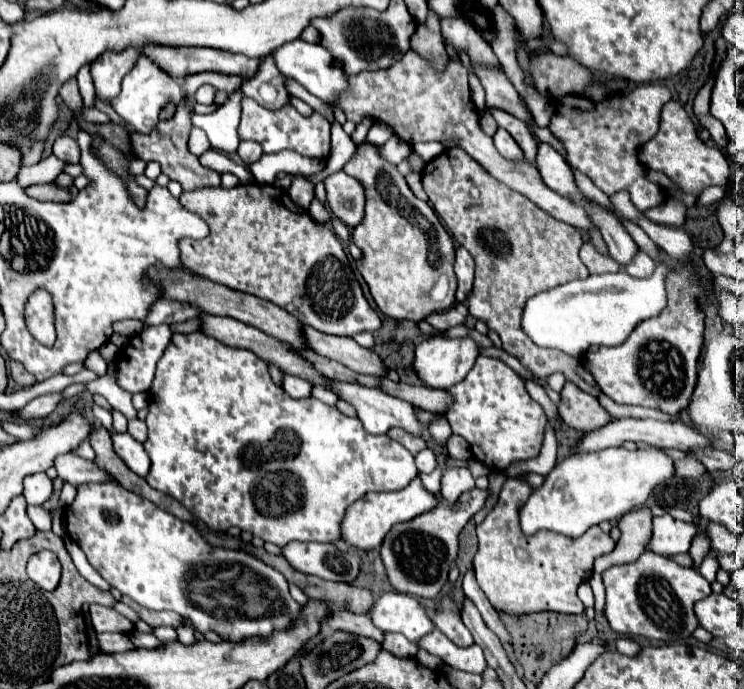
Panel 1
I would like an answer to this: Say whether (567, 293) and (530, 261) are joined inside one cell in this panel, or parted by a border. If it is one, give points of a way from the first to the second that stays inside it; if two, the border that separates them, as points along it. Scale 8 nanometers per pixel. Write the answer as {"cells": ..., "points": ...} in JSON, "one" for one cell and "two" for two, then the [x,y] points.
{"cells":"two","points":[[522,326],[523,309],[530,298],[546,290],[561,286],[570,280],[587,278],[589,274]]}

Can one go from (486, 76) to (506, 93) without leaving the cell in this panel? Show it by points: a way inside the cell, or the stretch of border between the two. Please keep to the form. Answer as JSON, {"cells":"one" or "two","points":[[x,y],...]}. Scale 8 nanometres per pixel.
{"cells":"one","points":[[497,84]]}

